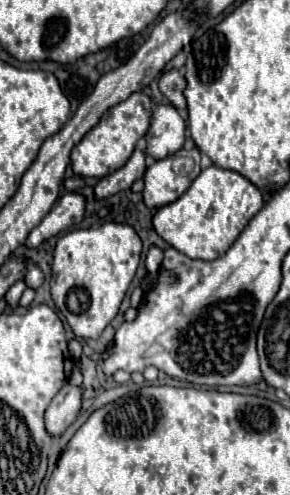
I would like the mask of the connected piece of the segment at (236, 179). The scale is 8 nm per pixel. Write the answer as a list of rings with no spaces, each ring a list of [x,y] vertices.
[[[210,166],[198,174],[192,186],[178,200],[158,208],[152,216],[152,224],[156,234],[166,244],[188,258],[214,260],[236,242],[244,226],[262,208],[262,204],[262,192],[242,174],[220,166]]]

